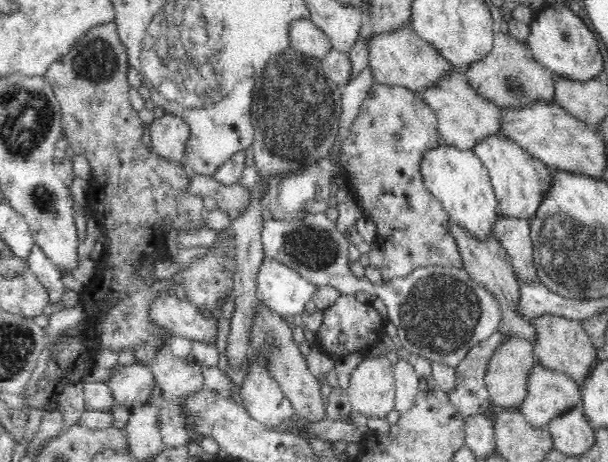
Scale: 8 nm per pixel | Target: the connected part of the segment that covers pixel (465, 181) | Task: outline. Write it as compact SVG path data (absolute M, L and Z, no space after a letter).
M439 144L424 152L421 160L423 183L445 208L450 218L460 223L466 231L479 240L492 236L497 220L498 203L490 182L490 176L482 162L470 149Z

